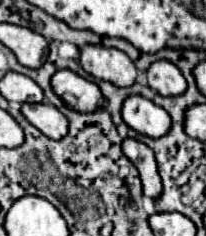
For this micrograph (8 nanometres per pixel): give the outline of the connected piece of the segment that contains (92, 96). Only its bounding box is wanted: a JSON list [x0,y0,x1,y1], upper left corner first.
[52,70,102,112]

